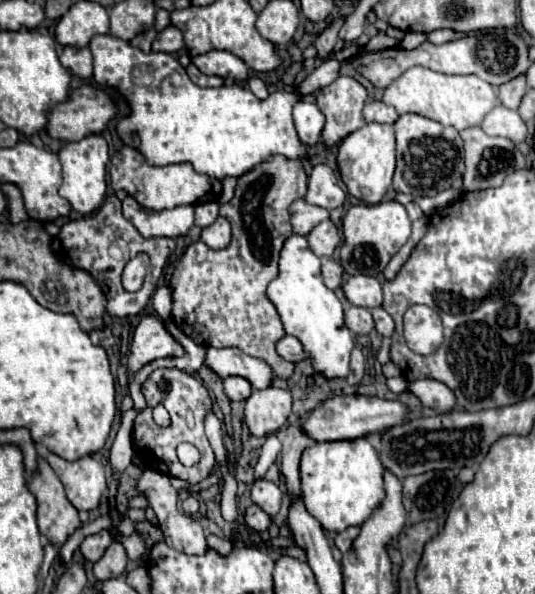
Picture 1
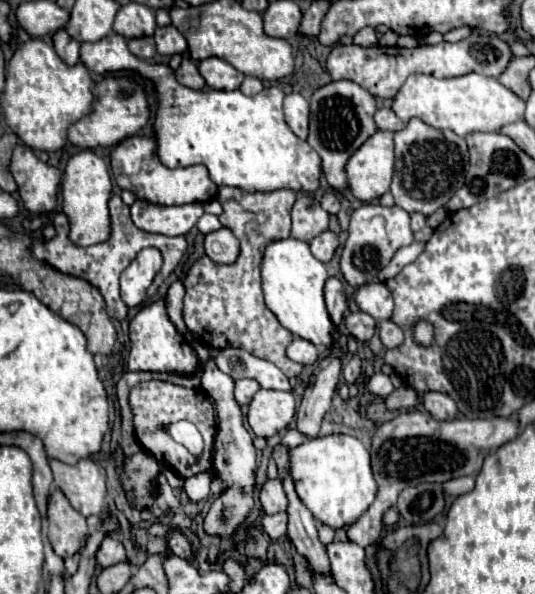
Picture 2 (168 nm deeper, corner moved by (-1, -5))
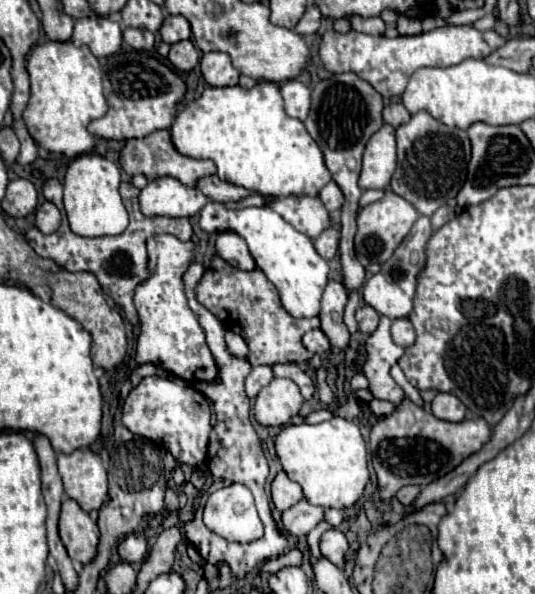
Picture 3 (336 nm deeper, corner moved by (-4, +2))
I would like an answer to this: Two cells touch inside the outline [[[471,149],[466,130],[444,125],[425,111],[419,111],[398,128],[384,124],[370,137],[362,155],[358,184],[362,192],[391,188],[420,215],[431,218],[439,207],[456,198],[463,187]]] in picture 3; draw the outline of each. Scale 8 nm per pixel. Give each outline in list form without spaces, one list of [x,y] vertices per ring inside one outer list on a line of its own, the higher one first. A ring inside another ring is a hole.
[[[419,111],[411,116],[411,120],[396,128],[396,171],[390,182],[390,188],[397,195],[409,201],[420,215],[431,218],[433,213],[447,204],[449,199],[456,198],[467,179],[469,160],[471,159],[471,144],[466,130],[444,125],[433,119],[425,111]]]
[[[384,124],[370,137],[362,155],[358,181],[362,192],[390,188],[396,165],[396,128]]]

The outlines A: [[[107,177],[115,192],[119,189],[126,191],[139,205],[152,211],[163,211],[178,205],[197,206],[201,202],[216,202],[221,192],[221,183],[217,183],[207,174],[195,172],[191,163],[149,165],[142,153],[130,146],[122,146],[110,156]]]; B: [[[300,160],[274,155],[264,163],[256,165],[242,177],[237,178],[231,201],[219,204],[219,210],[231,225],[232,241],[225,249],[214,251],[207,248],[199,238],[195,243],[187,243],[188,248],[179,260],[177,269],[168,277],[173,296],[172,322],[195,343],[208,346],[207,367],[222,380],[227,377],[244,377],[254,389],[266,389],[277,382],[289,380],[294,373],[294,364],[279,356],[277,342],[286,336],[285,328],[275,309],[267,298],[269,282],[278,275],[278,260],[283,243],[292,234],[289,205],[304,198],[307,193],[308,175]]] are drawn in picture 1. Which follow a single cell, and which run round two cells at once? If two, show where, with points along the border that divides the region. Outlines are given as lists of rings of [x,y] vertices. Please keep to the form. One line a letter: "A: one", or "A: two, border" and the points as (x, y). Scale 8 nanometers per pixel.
A: one
B: two, border (208, 346), (234, 346), (264, 360), (272, 369), (277, 381)

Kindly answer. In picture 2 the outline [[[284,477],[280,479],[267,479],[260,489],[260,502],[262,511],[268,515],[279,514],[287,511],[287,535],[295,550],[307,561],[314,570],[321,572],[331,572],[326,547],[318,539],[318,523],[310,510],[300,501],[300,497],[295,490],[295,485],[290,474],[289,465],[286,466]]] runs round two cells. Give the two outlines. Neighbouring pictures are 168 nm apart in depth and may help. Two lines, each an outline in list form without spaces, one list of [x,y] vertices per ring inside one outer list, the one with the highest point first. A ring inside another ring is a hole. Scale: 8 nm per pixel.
[[[289,465],[285,470],[281,482],[288,500],[286,538],[314,570],[331,572],[326,547],[318,539],[318,523],[312,512],[300,501]]]
[[[267,479],[260,489],[262,511],[268,515],[287,511],[288,500],[280,479]]]

